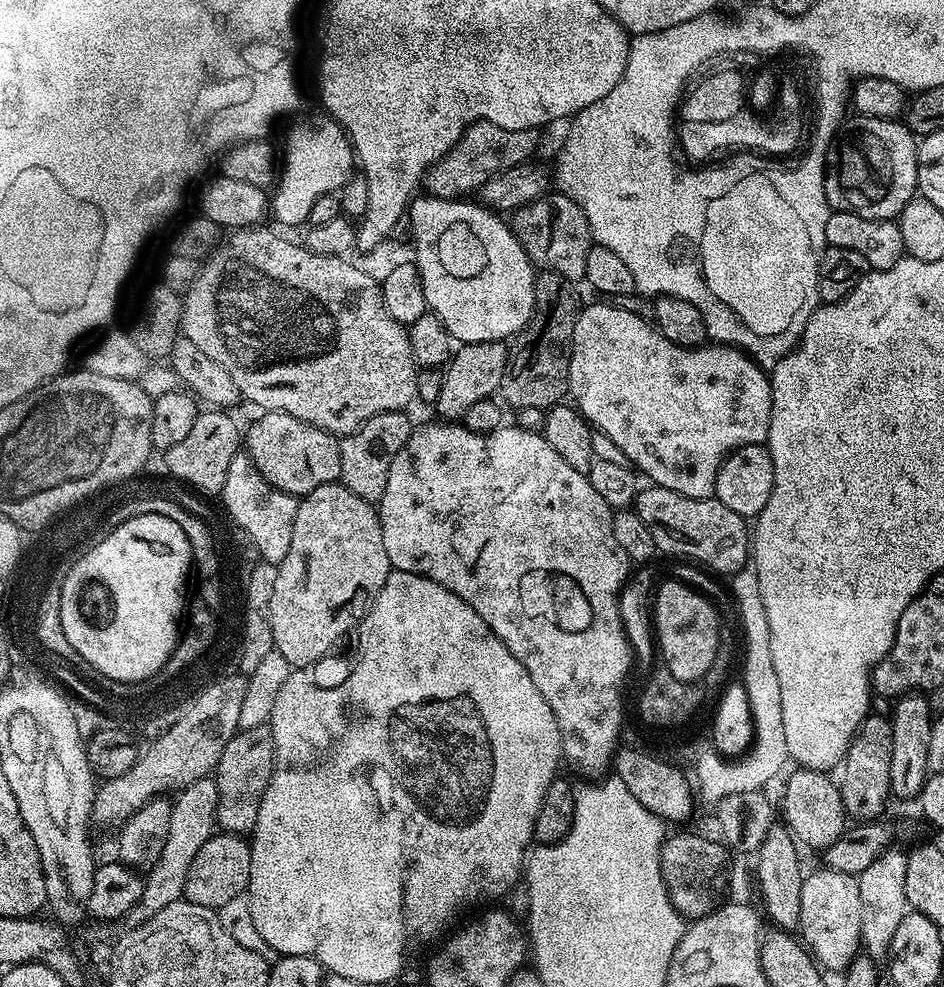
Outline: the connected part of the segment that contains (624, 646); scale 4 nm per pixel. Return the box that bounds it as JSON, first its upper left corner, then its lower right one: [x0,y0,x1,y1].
[378,415,630,778]

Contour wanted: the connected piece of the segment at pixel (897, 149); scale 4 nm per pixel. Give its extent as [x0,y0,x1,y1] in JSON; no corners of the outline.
[824,110,921,215]

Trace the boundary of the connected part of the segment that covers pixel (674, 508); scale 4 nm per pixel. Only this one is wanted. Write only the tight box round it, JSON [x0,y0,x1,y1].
[634,487,748,578]

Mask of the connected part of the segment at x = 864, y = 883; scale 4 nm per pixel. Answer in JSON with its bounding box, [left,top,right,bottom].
[857,850,908,960]

